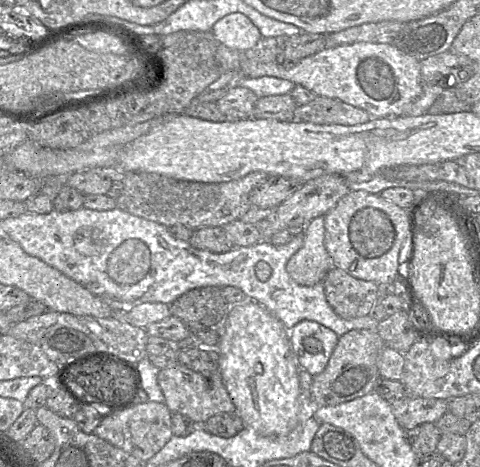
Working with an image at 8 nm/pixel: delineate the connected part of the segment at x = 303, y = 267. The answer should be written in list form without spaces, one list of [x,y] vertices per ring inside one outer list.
[[[324,216],[310,221],[304,230],[304,243],[286,264],[290,278],[301,286],[313,286],[323,281],[333,267],[324,245]]]

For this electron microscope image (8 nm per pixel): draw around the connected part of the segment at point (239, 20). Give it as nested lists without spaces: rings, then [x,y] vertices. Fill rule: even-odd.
[[[239,12],[217,21],[211,32],[220,44],[241,52],[252,49],[262,39],[259,29]]]

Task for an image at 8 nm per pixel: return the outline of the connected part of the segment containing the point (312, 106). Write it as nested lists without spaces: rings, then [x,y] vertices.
[[[317,96],[307,105],[297,105],[292,122],[358,125],[370,119],[371,116],[361,108],[338,99]]]

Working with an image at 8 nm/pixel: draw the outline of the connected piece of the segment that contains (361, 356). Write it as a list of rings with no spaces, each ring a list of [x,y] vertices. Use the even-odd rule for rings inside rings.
[[[351,330],[339,337],[325,369],[315,376],[311,385],[314,407],[334,406],[374,391],[380,377],[378,357],[385,343],[376,330]]]

